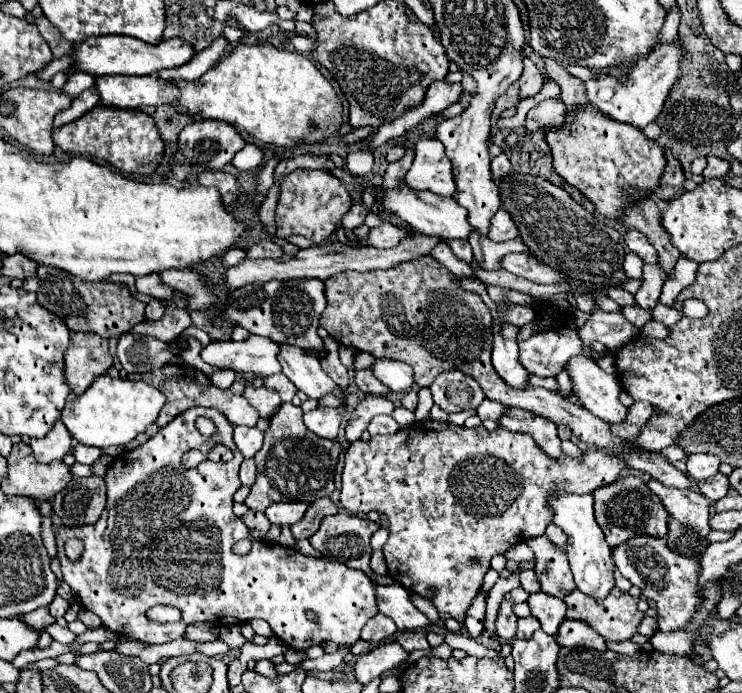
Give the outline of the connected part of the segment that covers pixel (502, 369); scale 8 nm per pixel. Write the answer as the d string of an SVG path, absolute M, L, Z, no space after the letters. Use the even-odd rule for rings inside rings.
M494 324L492 330L494 330L494 350L492 350L494 370L508 386L526 388L530 374L518 362L518 344L506 342L506 338L500 336L500 324Z

